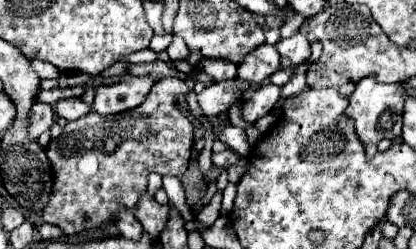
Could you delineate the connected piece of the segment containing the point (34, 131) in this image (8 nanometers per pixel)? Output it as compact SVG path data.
M36 103L30 113L30 137L38 137L40 133L48 131L54 123L54 109L48 103Z

